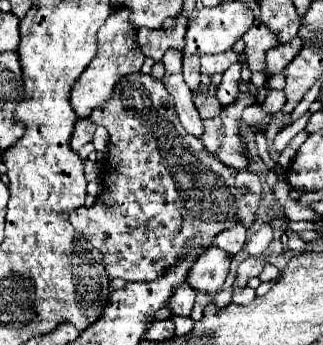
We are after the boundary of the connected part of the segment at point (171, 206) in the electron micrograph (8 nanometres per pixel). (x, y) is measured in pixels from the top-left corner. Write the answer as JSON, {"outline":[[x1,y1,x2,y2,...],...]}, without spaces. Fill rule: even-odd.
{"outline":[[143,72,125,76,107,102,107,108,95,110,91,120,105,126,109,132,107,168,111,168,117,176,103,176,103,190,95,198,95,204,81,206,69,216,69,220,103,254,105,268,111,278,123,278,127,282,155,280,175,266,191,248,207,250,213,246,219,232,233,228,237,222,245,228,257,222,263,192,259,176,249,170,225,166,211,156,207,148,203,148,199,138,187,136,175,116,171,94,153,76]]}

